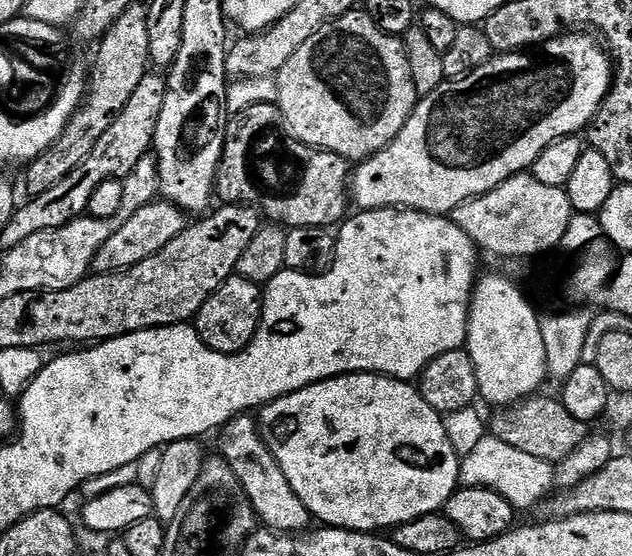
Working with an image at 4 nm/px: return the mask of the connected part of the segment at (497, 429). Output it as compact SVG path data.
M535 395L527 397L517 405L508 405L497 410L494 418L488 421L488 433L493 440L508 443L508 447L516 447L516 451L524 451L524 455L532 455L541 461L557 463L564 460L588 436L587 422L568 415L561 400Z

